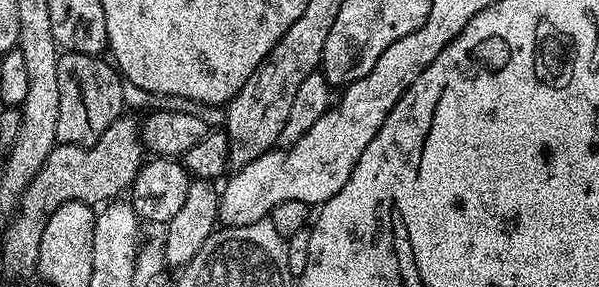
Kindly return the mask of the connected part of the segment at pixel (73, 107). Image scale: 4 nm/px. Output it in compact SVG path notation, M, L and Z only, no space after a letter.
M64 51L58 61L57 140L79 147L94 145L125 110L124 87L125 80L107 58Z

